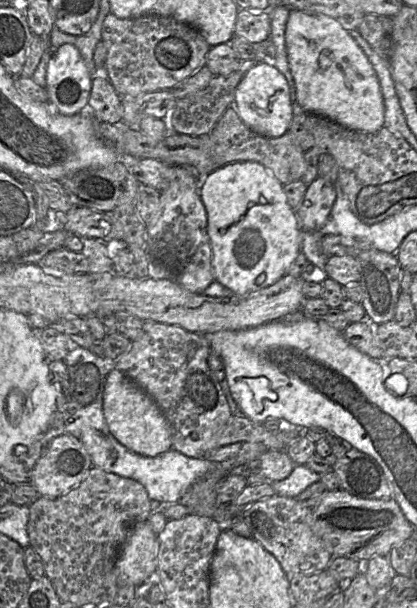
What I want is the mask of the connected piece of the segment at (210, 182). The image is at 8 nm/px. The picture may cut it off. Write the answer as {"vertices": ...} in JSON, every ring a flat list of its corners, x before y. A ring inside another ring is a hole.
{"vertices":[[237,161,207,175,197,173,207,214,215,281,233,294,244,295,268,287,287,274,301,252,302,231,296,212,287,203,283,185,262,164]]}

